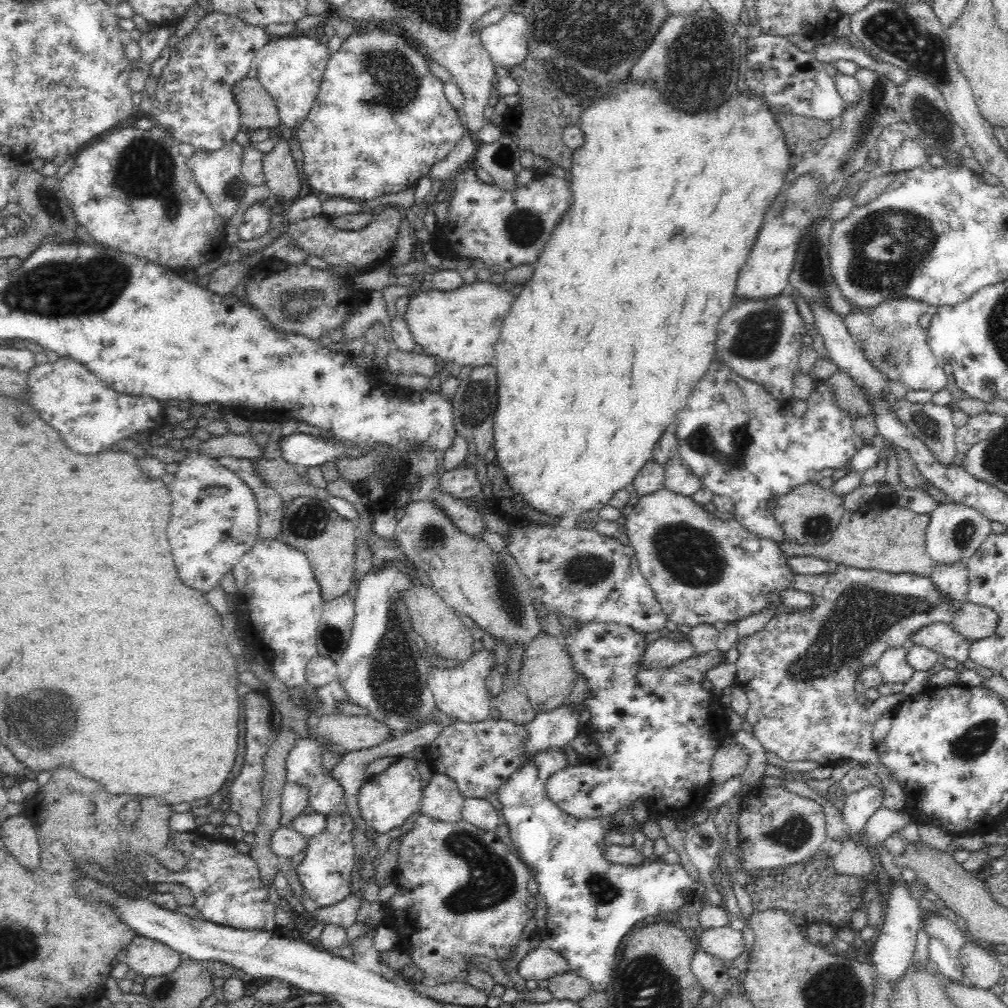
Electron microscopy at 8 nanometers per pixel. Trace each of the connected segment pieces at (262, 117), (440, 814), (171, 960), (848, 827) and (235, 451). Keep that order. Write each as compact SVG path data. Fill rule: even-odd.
M242 77L233 84L231 93L240 112L240 130L251 133L258 129L278 130L278 111L274 101L256 78Z
M434 773L423 791L420 809L422 814L440 822L458 822L463 812L464 798L456 785L445 774Z
M139 936L126 950L126 963L136 976L151 978L175 972L182 964L183 957L156 940Z
M865 787L841 797L844 803L840 816L847 838L850 838L862 832L868 817L881 807L883 793L876 787Z
M224 433L221 436L210 437L198 444L200 455L220 460L223 457L250 458L257 460L264 449L256 446L255 442L246 435Z

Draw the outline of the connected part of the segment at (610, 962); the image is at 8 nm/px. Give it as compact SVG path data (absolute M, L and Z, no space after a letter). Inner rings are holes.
M566 749L546 750L536 754L530 762L524 764L510 775L497 788L502 808L499 810L505 818L516 854L526 866L534 872L539 892L546 900L546 914L544 924L546 930L541 932L539 939L543 947L550 948L568 963L568 972L586 978L591 986L591 992L607 992L610 980L614 978L612 968L616 962L616 952L626 934L640 920L648 916L659 914L678 914L682 906L692 903L698 898L695 890L696 884L682 865L666 864L657 860L632 865L612 864L603 859L603 848L606 844L602 841L602 834L614 828L612 818L604 820L584 819L578 820L562 812L547 795L545 784L548 779L566 765Z

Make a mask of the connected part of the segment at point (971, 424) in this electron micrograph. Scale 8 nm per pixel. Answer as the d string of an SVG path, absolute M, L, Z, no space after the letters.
M986 410L976 416L969 417L969 421L962 428L957 429L955 436L957 452L963 456L972 445L984 440L990 435L990 432L1006 422L1006 417L987 413Z

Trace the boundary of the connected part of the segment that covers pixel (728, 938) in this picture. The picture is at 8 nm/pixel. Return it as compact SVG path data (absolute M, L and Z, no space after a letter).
M729 924L703 931L701 935L695 950L716 956L724 963L734 961L745 951L741 932L733 930Z

